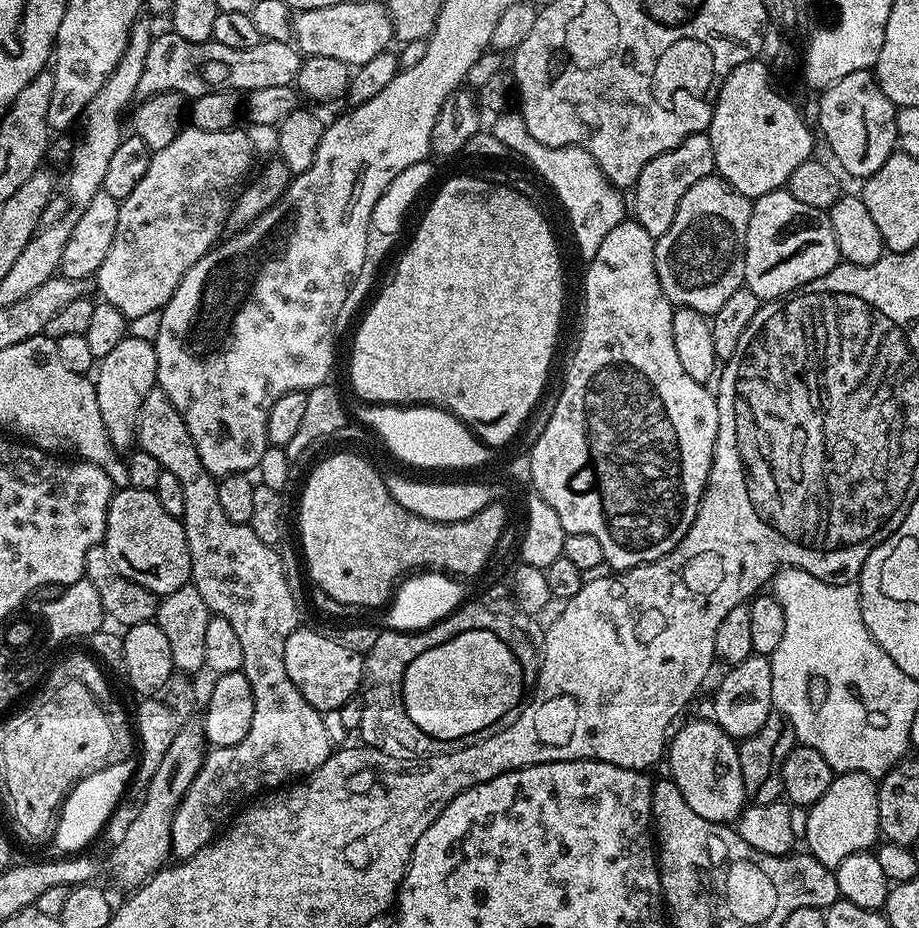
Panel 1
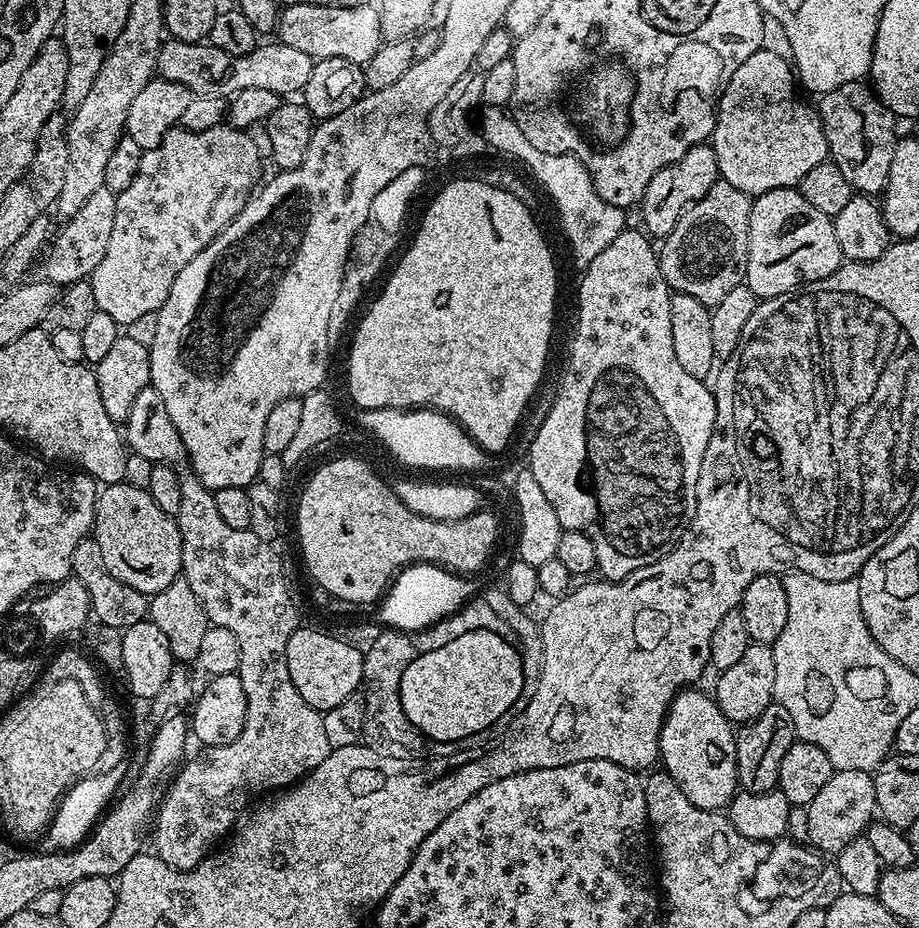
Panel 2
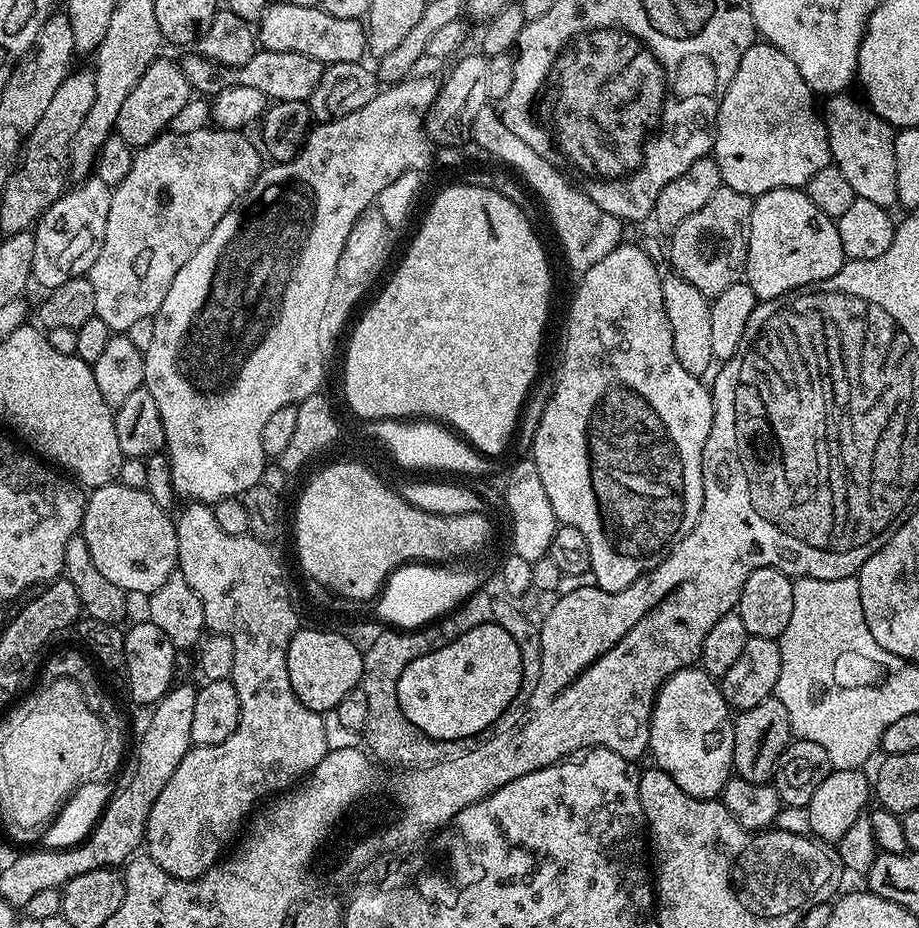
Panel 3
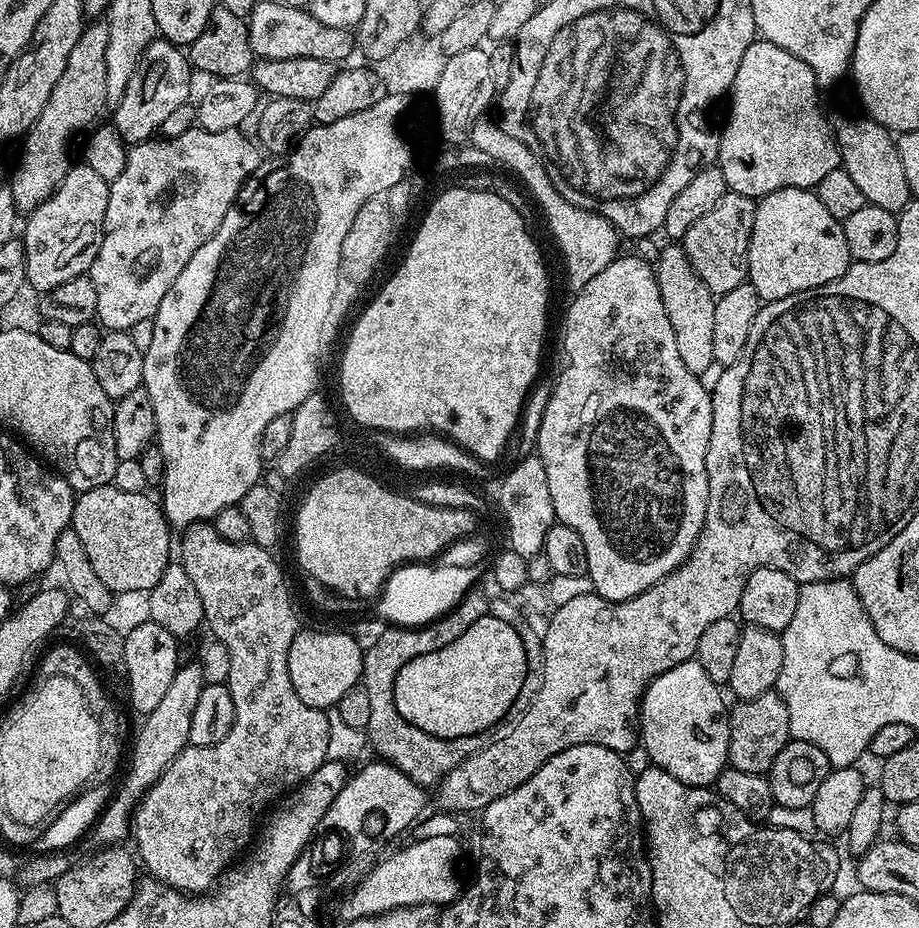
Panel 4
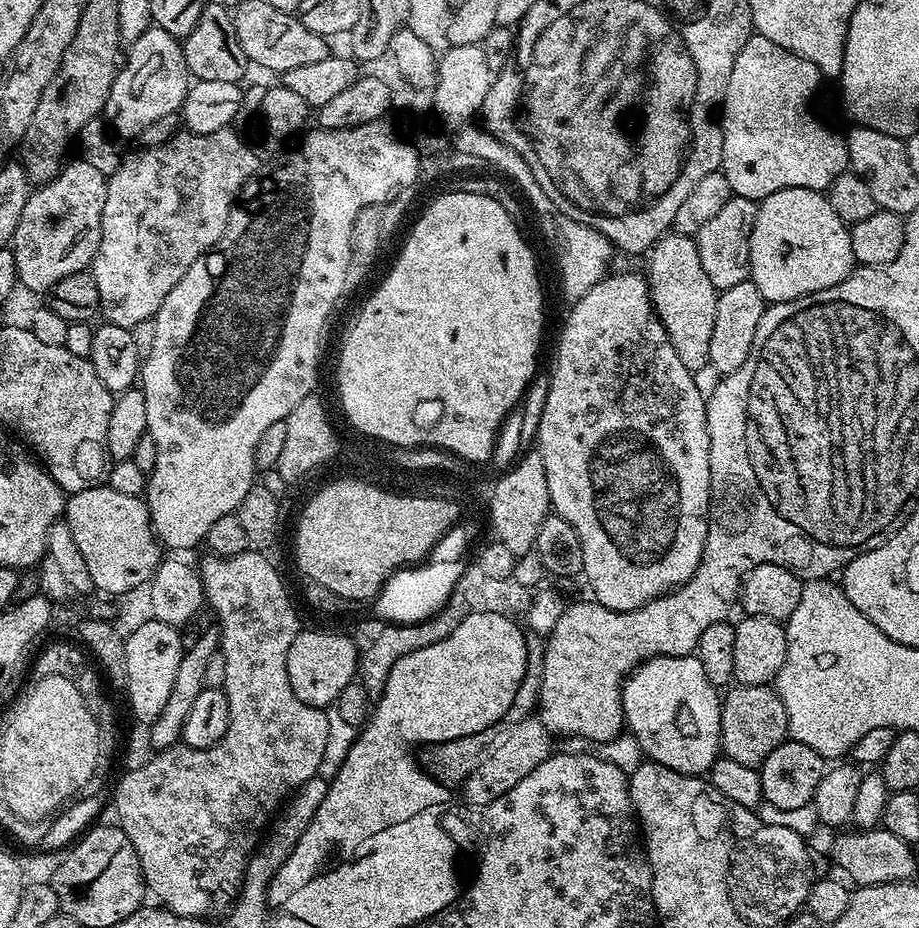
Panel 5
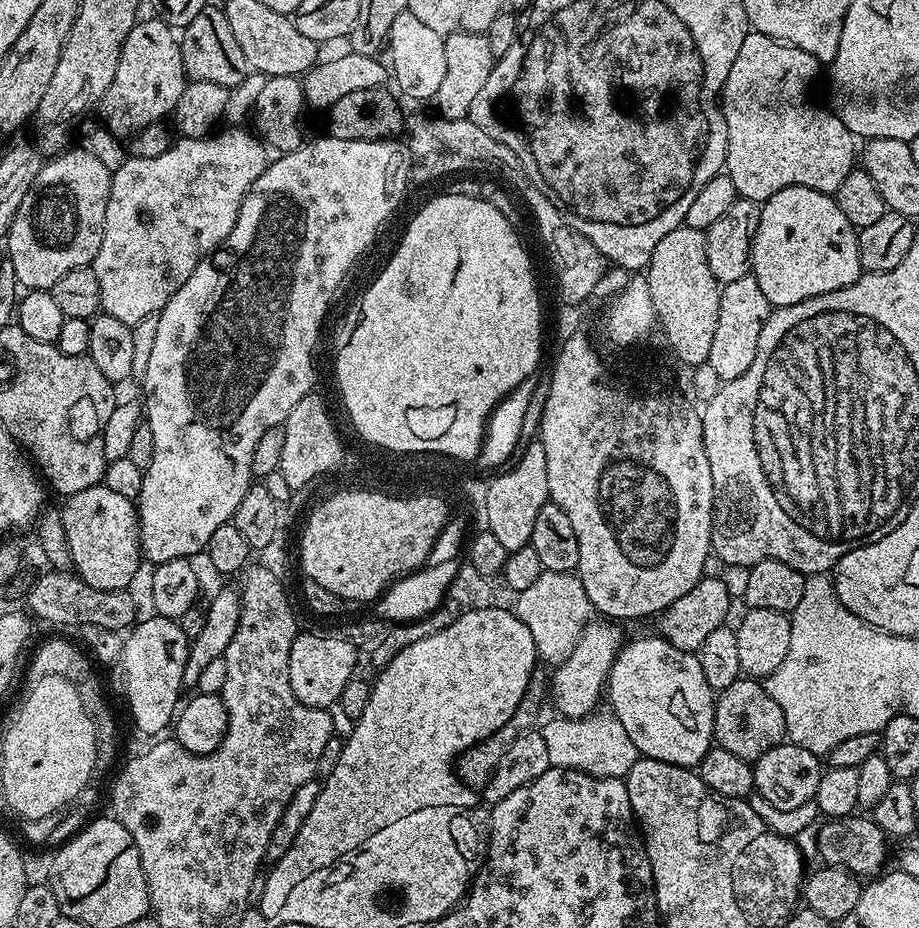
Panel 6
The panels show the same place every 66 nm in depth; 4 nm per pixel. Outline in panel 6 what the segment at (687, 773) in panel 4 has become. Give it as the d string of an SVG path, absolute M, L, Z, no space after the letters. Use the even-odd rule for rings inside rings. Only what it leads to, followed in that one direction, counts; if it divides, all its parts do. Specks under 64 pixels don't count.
M659 634L646 636L642 640L629 639L620 649L608 675L606 700L612 703L611 711L618 722L622 722L626 734L630 734L630 742L634 742L641 757L649 756L658 762L695 769L714 746L714 689L706 682L695 654L678 650L678 646Z

